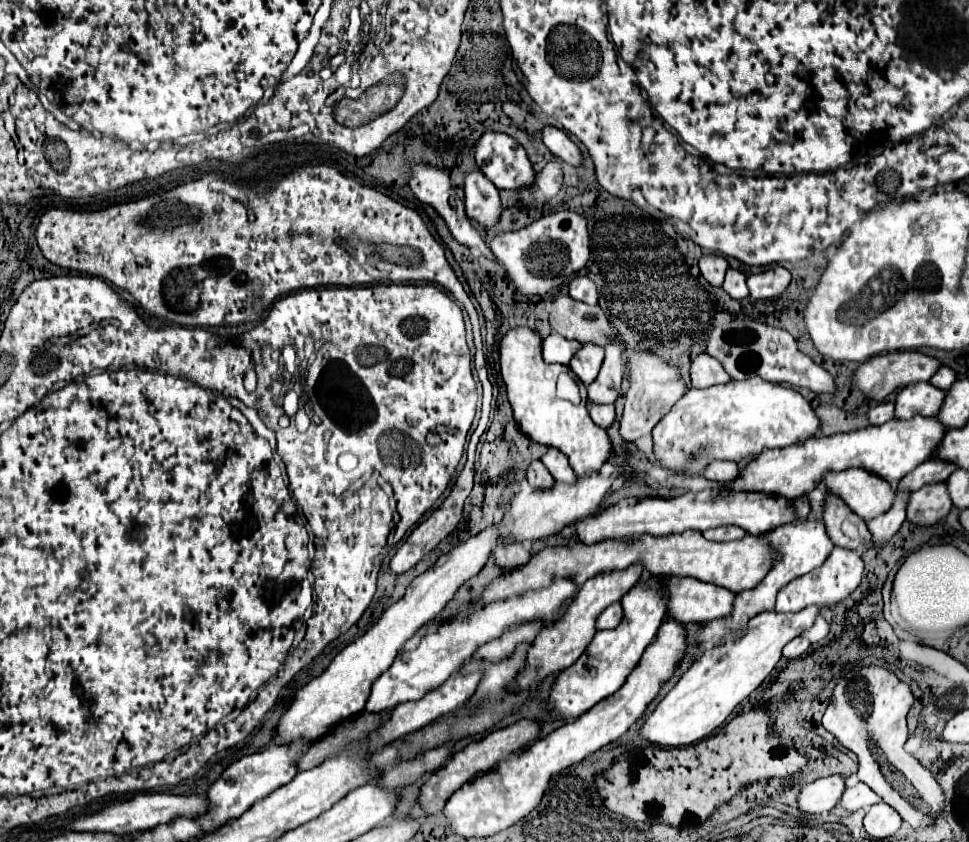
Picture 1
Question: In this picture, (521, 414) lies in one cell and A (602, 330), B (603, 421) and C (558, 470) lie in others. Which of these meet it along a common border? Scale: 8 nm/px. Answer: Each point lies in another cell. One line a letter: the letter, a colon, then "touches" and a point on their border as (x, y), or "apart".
A: touches (568, 337)
B: touches (593, 421)
C: touches (566, 459)

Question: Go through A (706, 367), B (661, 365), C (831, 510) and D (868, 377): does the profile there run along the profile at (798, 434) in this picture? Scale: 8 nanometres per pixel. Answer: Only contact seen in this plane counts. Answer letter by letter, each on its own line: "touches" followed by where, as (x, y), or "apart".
A: touches (711, 386)
B: touches (668, 411)
C: apart
D: apart

